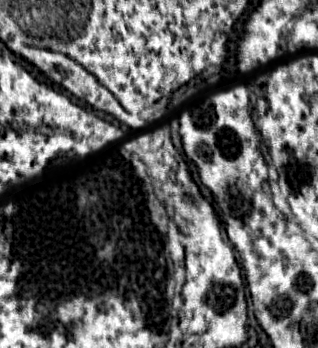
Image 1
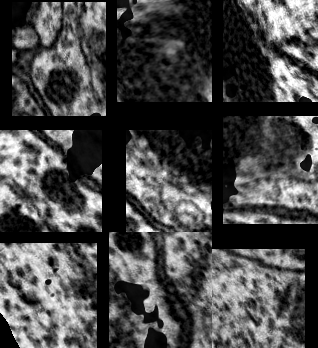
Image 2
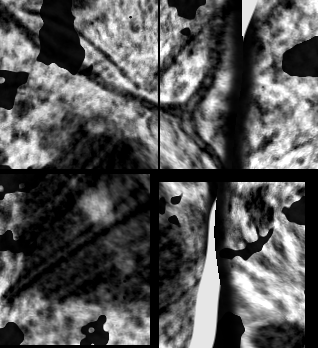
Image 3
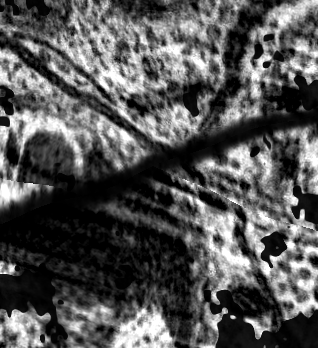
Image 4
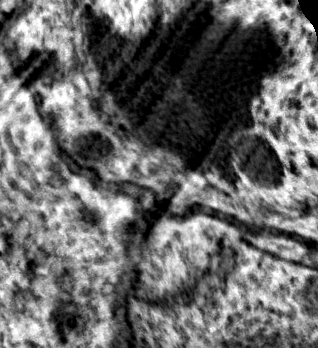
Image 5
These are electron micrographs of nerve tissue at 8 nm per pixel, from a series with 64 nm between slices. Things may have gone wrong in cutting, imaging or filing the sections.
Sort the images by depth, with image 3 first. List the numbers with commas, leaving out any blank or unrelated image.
3, 2, 1, 4, 5

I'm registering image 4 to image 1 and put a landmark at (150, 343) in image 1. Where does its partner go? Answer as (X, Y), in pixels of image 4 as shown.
(171, 344)

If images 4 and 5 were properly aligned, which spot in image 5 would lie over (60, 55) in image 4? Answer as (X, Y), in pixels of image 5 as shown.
(297, 263)

